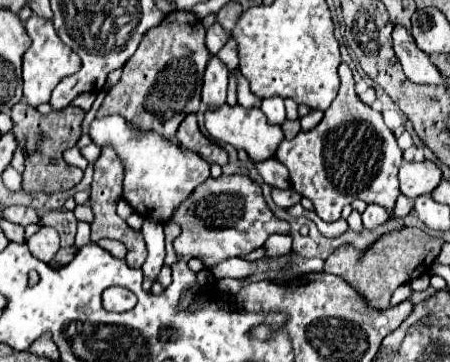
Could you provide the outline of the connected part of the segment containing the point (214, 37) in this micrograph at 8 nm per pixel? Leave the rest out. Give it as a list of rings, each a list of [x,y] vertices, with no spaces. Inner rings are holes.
[[[215,23],[211,29],[207,29],[207,47],[209,47],[211,55],[217,55],[217,51],[227,43],[227,39],[229,39],[229,33],[219,23]]]

